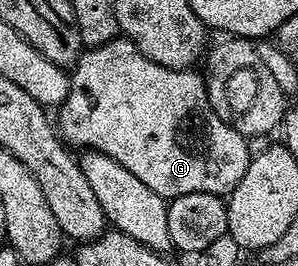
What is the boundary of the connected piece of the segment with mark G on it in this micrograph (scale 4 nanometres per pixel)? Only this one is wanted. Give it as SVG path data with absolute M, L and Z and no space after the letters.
M117 38L100 48L81 51L70 72L68 97L59 105L58 131L65 143L73 149L101 152L114 162L126 166L154 194L173 200L182 194L214 194L224 198L242 182L250 159L249 141L238 130L231 128L210 106L203 75L186 68L167 68L150 62L134 42Z

